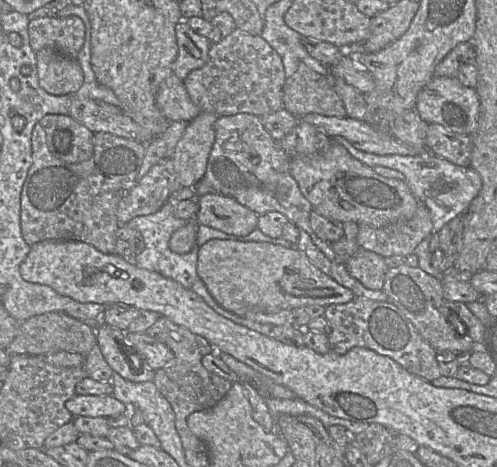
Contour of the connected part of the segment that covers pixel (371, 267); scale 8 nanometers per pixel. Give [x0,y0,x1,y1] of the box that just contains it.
[345,248,389,290]

